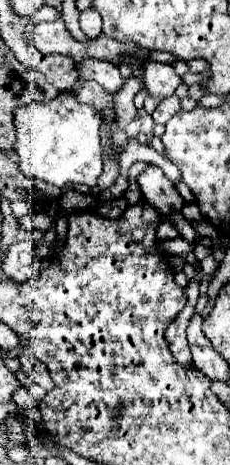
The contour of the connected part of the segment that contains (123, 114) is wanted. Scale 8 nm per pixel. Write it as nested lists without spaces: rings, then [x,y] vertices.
[[[129,77],[123,87],[117,91],[117,95],[113,97],[113,107],[115,107],[115,123],[119,129],[127,127],[135,117],[137,117],[137,109],[133,105],[133,97],[135,93],[141,91],[141,81],[137,77]]]

